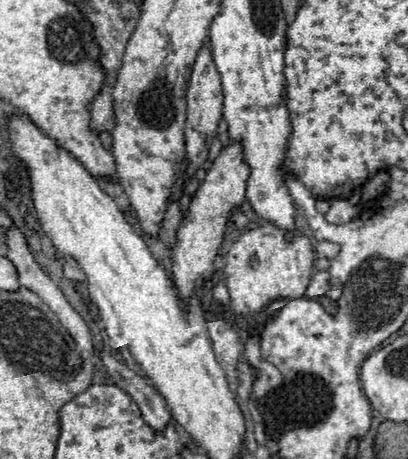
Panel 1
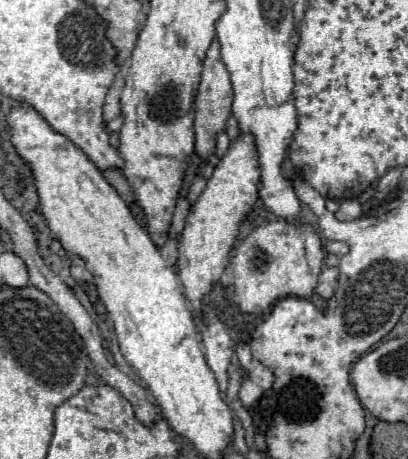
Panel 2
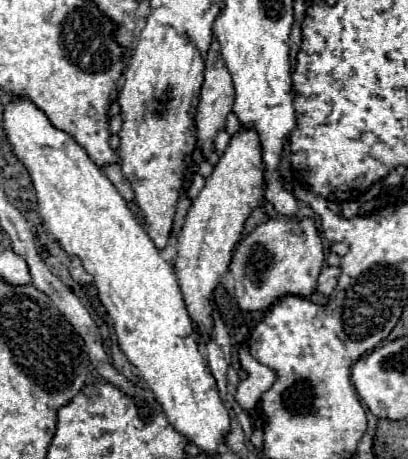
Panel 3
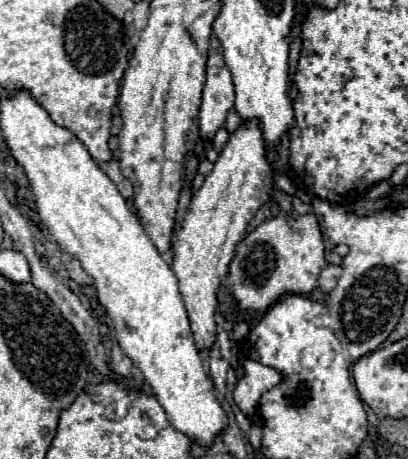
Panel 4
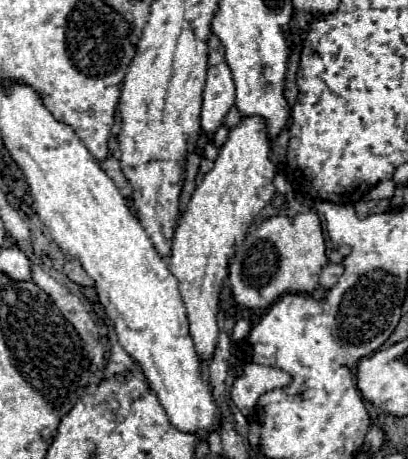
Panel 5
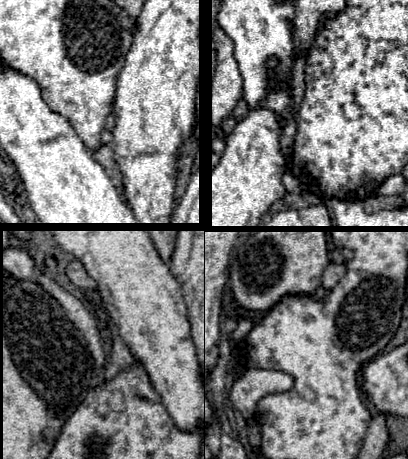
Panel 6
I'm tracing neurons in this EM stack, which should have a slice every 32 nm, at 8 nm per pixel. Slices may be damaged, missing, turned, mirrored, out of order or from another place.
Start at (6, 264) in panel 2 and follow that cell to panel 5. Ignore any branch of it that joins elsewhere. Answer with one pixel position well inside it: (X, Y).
(12, 261)

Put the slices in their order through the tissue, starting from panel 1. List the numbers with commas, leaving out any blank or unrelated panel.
1, 2, 3, 4, 5, 6

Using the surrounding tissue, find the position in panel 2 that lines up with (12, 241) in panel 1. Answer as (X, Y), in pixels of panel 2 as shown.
(20, 240)

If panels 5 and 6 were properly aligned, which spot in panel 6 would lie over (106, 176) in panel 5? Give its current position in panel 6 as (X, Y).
(100, 169)

